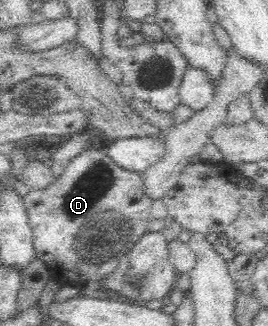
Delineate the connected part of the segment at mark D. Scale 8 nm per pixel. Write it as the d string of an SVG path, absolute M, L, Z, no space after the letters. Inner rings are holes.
M105 144L97 147L88 147L88 149L84 149L84 151L80 151L78 154L77 157L74 157L74 159L70 161L64 175L62 175L58 181L53 181L46 189L29 190L23 197L23 200L27 209L29 226L32 230L33 248L36 258L42 260L48 266L51 277L56 283L59 283L61 286L73 285L83 287L86 280L100 282L100 279L104 279L108 273L112 273L112 270L116 269L116 266L119 264L117 259L128 253L134 247L134 244L147 232L147 221L150 219L150 209L154 199L151 199L145 192L142 175L135 173L133 170L123 169L118 166L116 162L108 156Z

